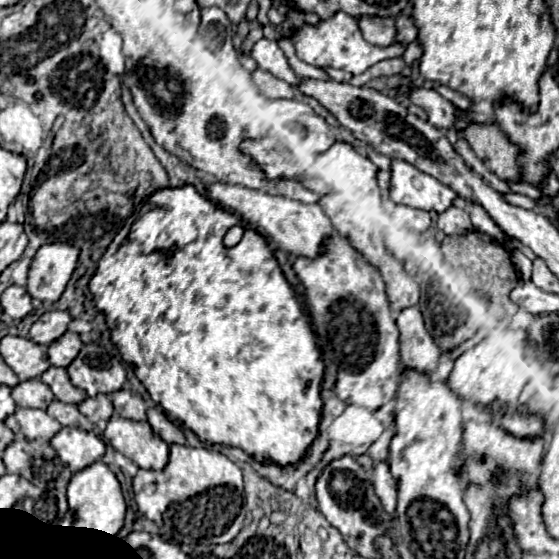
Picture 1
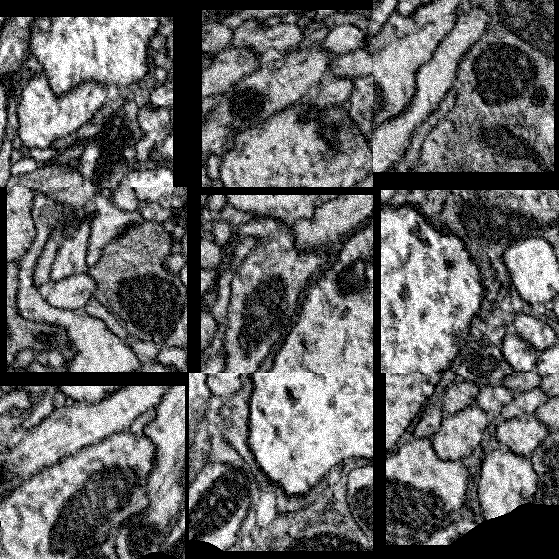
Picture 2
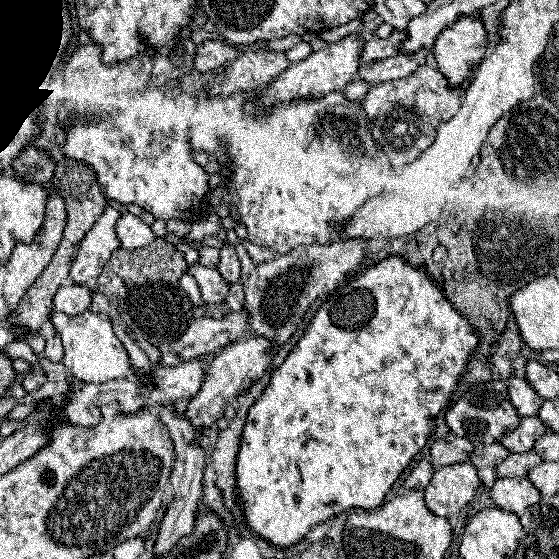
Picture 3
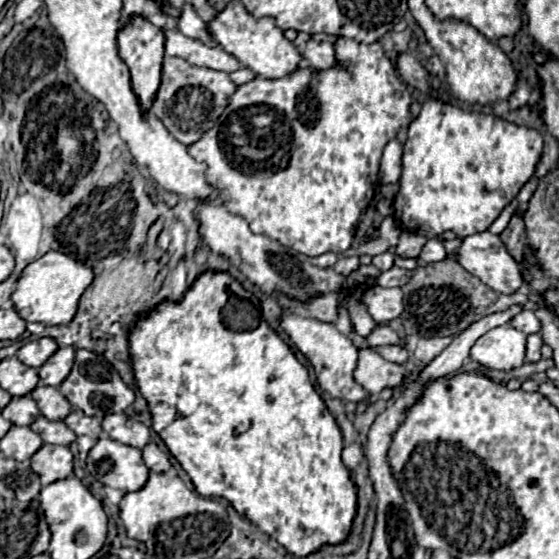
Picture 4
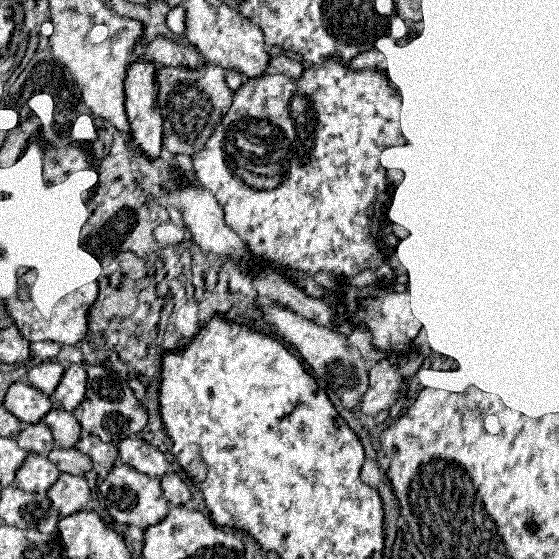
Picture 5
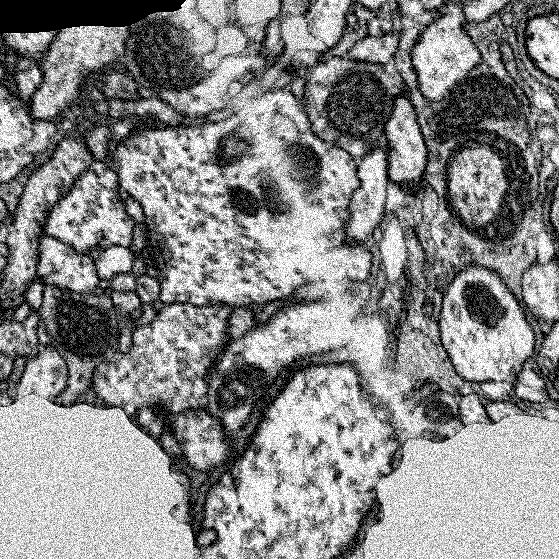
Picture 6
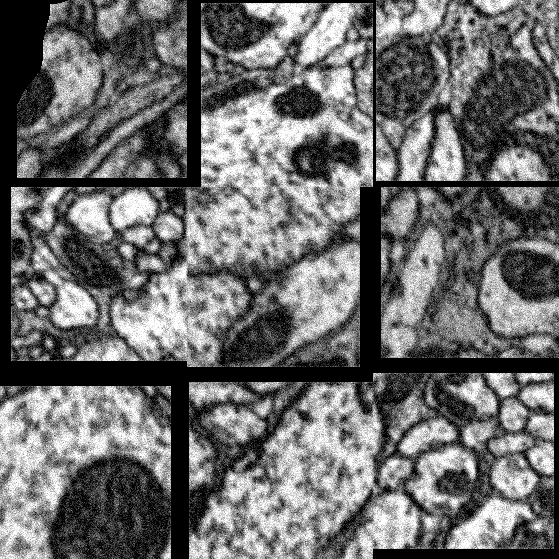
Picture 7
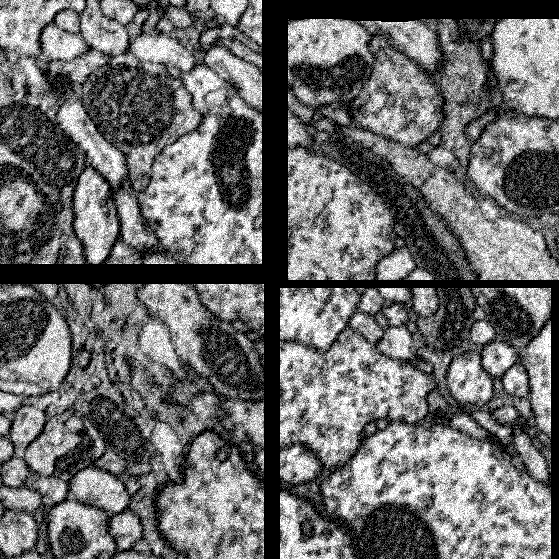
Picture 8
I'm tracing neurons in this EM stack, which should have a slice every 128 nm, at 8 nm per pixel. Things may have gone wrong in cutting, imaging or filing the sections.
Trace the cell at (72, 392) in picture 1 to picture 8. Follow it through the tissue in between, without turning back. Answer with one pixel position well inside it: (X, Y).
(13, 473)

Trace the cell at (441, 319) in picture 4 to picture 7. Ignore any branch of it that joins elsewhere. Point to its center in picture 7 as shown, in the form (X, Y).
(96, 264)

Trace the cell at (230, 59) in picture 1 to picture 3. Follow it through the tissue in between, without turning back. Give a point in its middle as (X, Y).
(444, 11)

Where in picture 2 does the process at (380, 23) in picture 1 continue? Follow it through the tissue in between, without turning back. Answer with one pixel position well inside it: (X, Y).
(212, 39)

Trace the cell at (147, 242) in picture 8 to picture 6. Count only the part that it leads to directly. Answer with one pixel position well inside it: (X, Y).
(353, 262)

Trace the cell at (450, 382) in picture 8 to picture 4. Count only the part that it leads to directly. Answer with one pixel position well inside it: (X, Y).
(501, 348)

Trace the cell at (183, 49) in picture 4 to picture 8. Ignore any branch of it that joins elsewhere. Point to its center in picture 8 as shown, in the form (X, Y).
(106, 37)

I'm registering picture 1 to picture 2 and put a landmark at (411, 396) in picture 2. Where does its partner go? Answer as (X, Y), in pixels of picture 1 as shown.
(174, 402)

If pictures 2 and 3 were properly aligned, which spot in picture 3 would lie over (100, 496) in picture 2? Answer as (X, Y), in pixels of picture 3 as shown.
(102, 490)

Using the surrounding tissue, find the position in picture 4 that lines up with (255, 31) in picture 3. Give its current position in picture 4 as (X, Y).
(355, 26)

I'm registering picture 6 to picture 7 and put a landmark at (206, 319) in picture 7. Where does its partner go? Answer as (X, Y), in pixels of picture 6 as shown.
(210, 348)

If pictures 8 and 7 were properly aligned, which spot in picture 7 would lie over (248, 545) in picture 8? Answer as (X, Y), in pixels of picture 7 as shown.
(282, 512)

